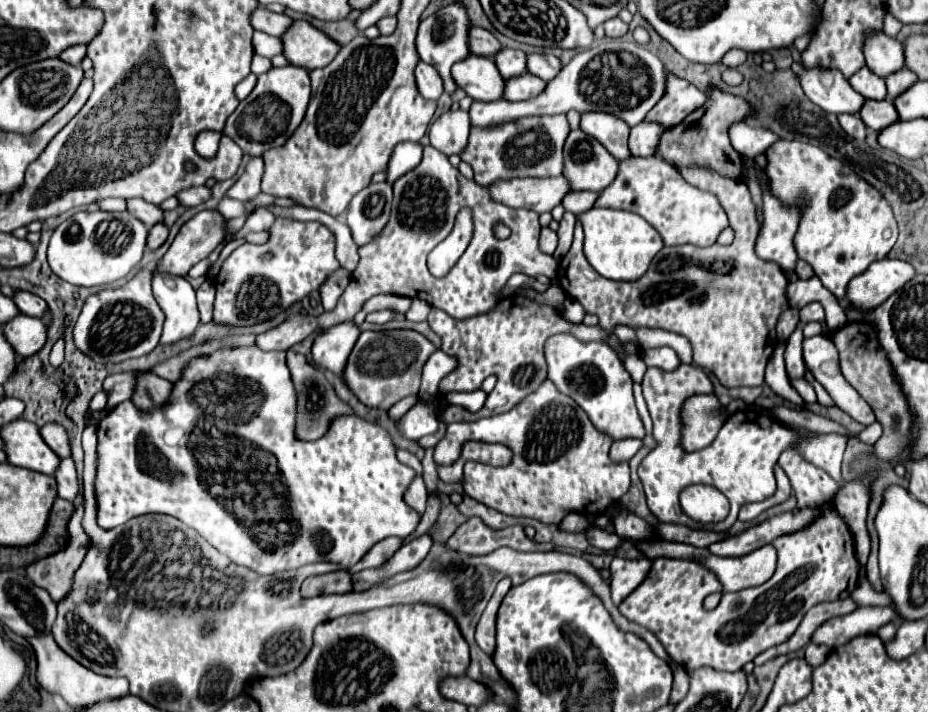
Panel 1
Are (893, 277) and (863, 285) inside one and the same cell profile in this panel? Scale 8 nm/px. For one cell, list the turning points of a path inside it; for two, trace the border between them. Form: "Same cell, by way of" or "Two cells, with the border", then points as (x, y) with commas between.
Same cell, by way of (864, 277)

